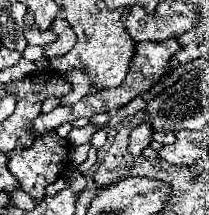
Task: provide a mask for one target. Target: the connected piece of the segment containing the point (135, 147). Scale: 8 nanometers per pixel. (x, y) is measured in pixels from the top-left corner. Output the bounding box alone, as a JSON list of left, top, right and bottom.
[129,123,153,155]

